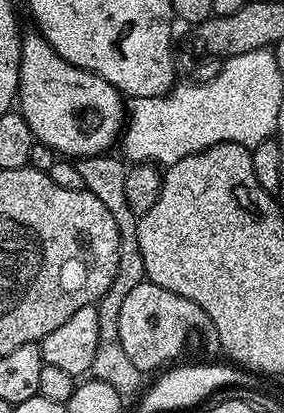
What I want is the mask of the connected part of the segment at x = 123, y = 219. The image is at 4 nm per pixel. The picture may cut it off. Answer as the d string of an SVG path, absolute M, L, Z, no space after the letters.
M100 153L94 157L82 157L76 162L79 175L83 175L85 180L85 188L91 195L95 195L95 199L99 199L99 203L103 203L103 207L107 207L107 211L111 211L119 227L119 271L111 287L107 287L107 291L96 304L99 315L99 343L95 346L95 363L91 373L96 380L111 383L111 387L115 387L115 391L119 391L122 395L129 395L129 393L137 395L143 389L143 385L141 387L143 375L139 367L131 363L127 351L123 351L123 343L119 339L119 311L127 299L127 294L134 287L139 287L139 283L146 280L146 275L143 255L139 255L139 235L137 234L139 217L132 213L124 191L127 165L120 156L119 158L113 156L109 153Z

